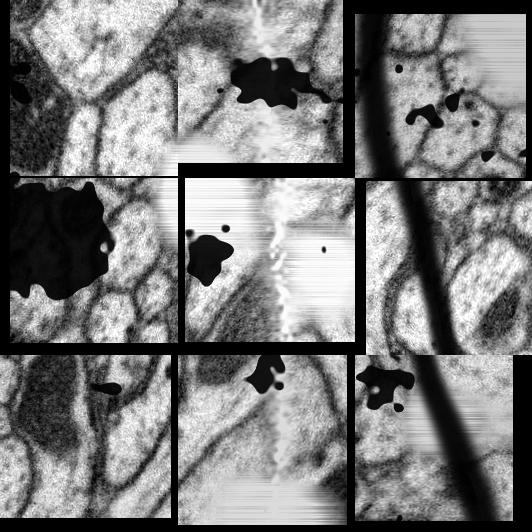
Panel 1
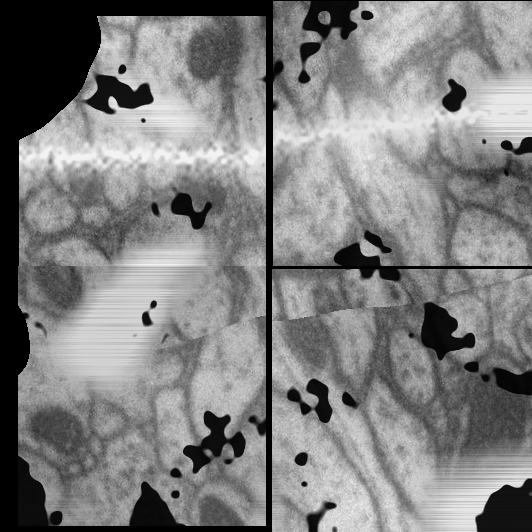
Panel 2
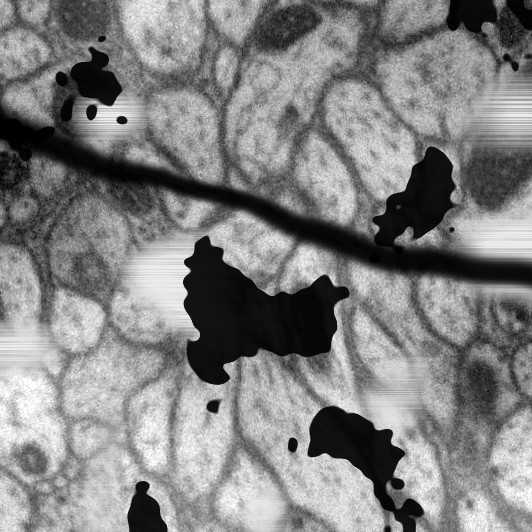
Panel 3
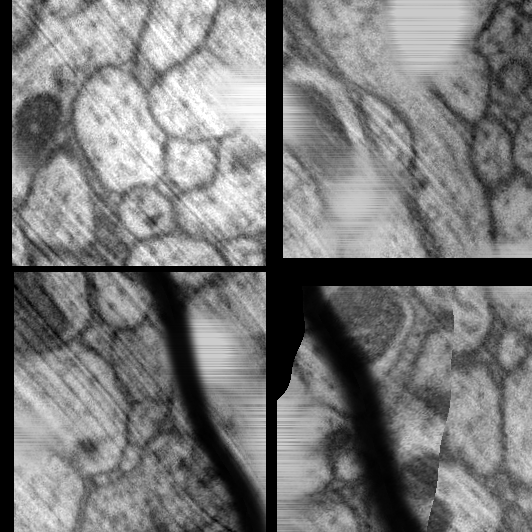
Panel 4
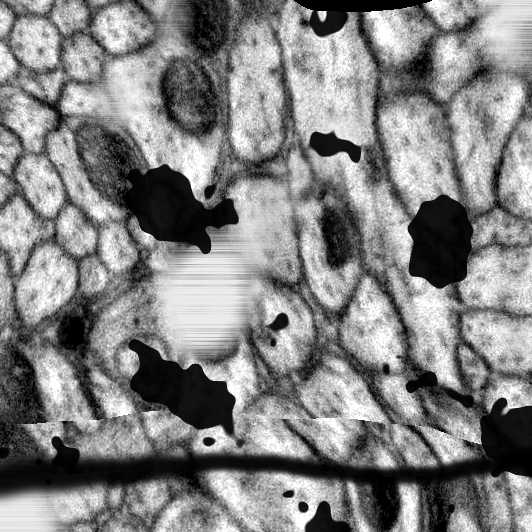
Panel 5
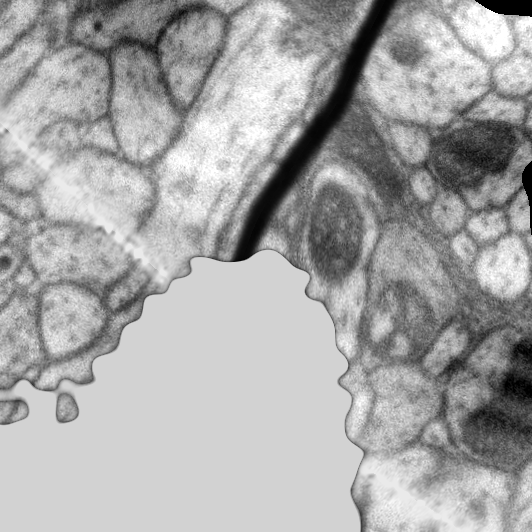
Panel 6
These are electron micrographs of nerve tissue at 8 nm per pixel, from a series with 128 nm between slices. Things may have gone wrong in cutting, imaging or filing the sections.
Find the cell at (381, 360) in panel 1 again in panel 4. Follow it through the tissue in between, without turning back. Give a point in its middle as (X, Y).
(148, 357)

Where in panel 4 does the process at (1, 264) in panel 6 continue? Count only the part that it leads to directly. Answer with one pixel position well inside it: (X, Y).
(247, 257)

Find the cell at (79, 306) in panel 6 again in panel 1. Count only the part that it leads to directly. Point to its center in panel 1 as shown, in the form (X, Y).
(110, 324)

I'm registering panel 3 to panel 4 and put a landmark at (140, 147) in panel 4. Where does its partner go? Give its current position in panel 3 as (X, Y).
(389, 146)

